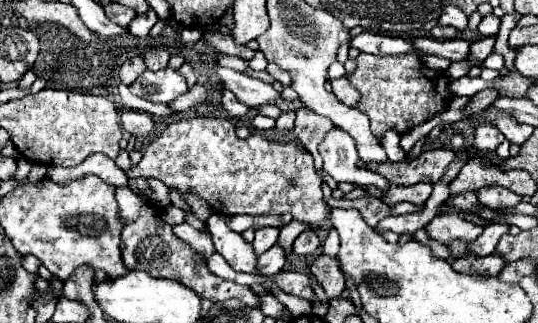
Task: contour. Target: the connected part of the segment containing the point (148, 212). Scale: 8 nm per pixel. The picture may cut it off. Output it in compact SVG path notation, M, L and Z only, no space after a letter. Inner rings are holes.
M117 187L115 199L119 203L119 217L123 221L121 255L123 255L123 263L127 269L147 271L151 277L179 281L185 287L197 291L203 299L213 299L213 301L239 299L247 307L261 307L259 295L253 293L251 287L217 277L207 269L205 261L193 259L193 249L173 233L173 227L163 219L161 211L157 211L161 209L159 205L155 205L147 197L137 195L131 187Z

